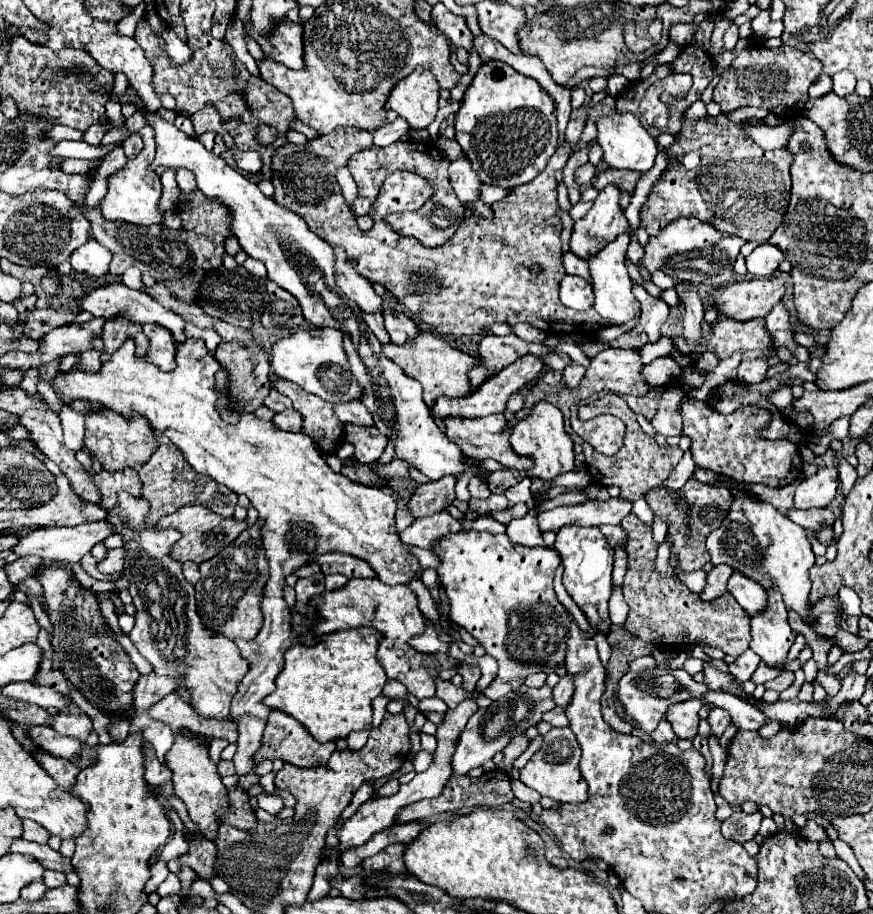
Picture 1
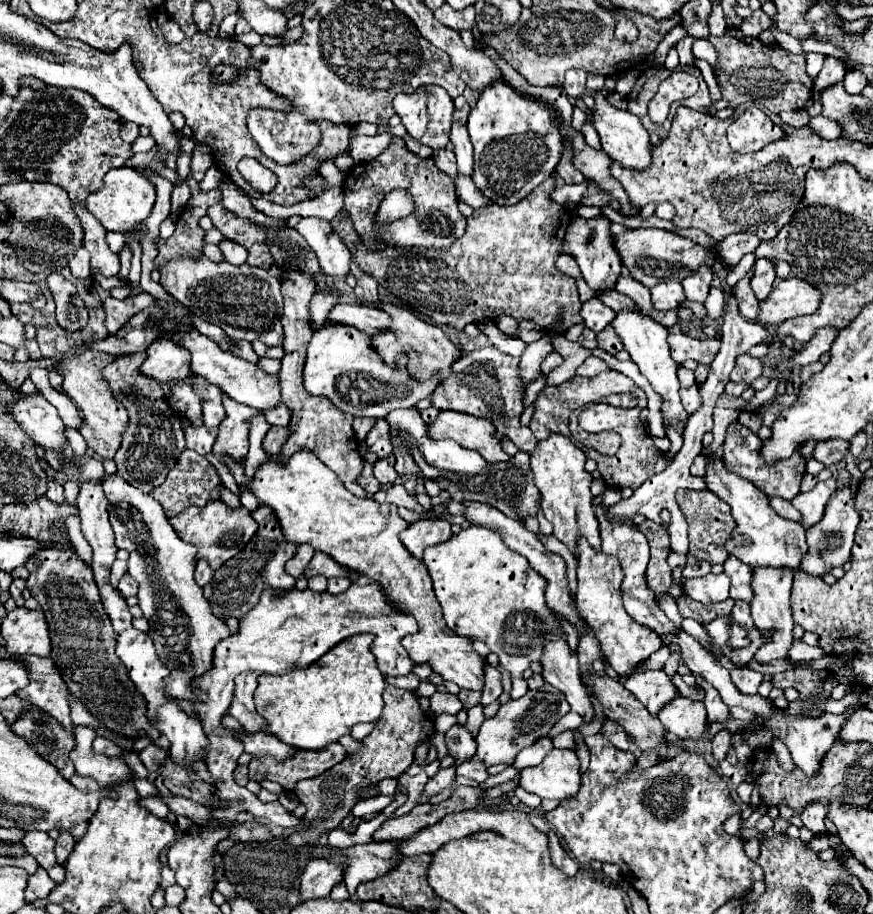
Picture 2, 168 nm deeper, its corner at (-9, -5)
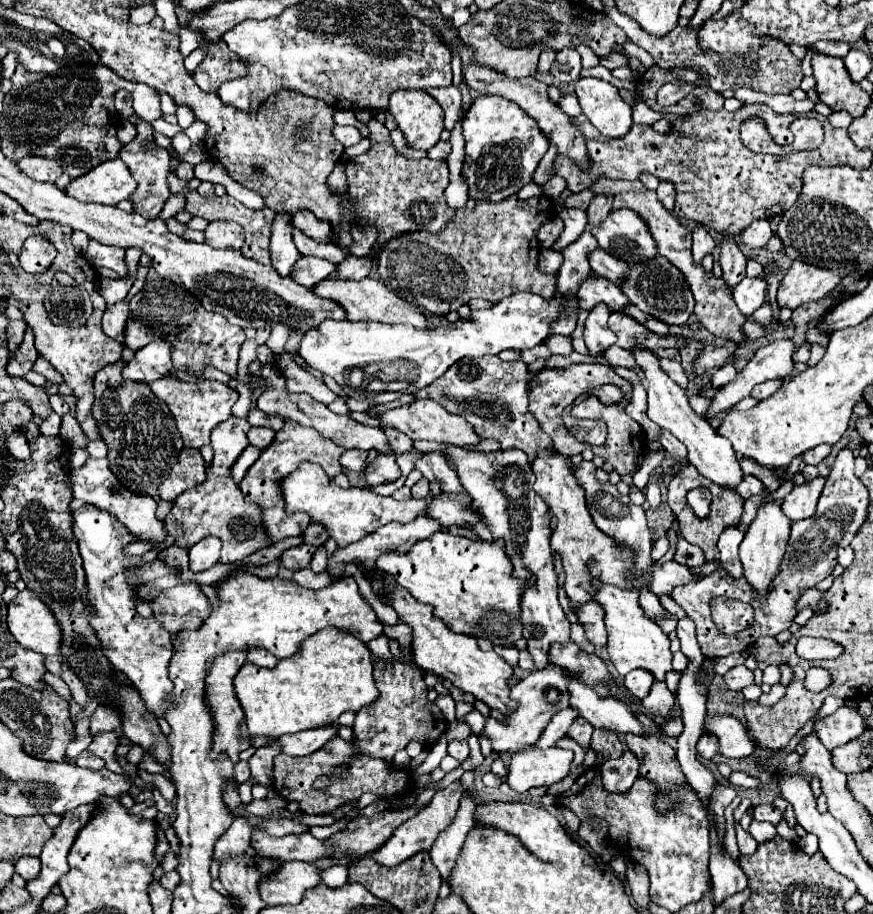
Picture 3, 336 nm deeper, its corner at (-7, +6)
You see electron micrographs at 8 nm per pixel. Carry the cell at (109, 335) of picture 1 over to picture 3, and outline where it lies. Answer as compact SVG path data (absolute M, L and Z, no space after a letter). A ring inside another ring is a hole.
M116 361L108 367L102 367L94 379L94 405L92 413L96 417L100 435L108 445L110 469L116 473L120 483L134 491L152 495L158 503L158 519L164 519L172 507L172 501L162 501L158 497L158 485L168 477L170 469L176 465L176 459L182 451L180 431L176 429L176 421L168 411L168 405L152 395L150 385L132 383L122 379L124 361Z

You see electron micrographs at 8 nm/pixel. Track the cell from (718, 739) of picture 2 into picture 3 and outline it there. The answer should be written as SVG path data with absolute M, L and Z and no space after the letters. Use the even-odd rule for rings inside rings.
M702 735L698 741L698 755L702 759L714 759L718 755L718 743L716 735Z

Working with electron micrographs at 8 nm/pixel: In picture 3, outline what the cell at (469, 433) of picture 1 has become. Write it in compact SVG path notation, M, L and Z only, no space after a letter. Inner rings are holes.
M418 399L410 405L388 409L386 413L378 415L378 419L380 419L382 427L396 427L398 431L406 433L412 441L422 439L422 441L440 441L440 443L448 443L448 445L478 445L484 441L476 435L476 431L472 431L472 427L468 425L468 421L464 417L444 411L444 407L440 407L440 403L436 403L432 399Z

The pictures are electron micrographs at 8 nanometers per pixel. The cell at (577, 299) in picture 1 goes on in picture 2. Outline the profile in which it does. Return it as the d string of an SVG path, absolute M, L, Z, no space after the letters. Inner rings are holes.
M592 298L588 302L582 304L582 310L580 310L580 316L584 318L586 322L586 328L590 328L592 332L602 332L612 320L614 320L614 310L604 306L598 298Z

